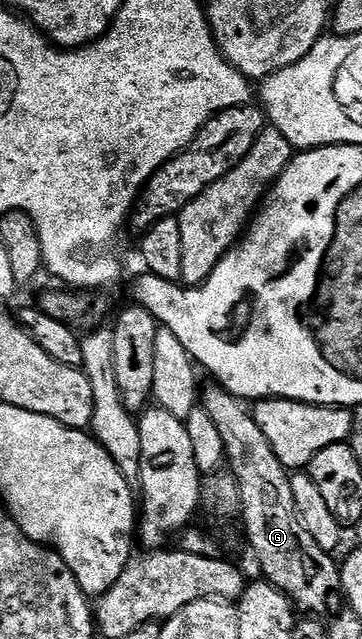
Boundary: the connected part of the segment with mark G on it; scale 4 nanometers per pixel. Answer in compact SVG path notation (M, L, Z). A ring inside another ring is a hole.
M214 388L202 390L201 405L213 415L221 443L225 443L225 461L241 491L241 522L247 528L251 549L263 568L262 576L286 593L300 614L323 615L319 613L326 611L331 596L340 592L340 566L332 554L313 543L313 535L309 535L299 521L293 503L291 473L281 459L277 459L269 439L265 439L265 431L257 427L248 402L233 396L228 389Z

